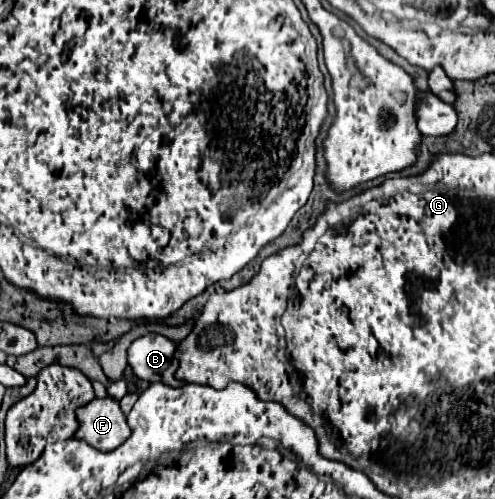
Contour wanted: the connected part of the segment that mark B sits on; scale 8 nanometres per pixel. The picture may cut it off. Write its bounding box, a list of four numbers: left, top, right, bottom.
[128,334,184,386]

